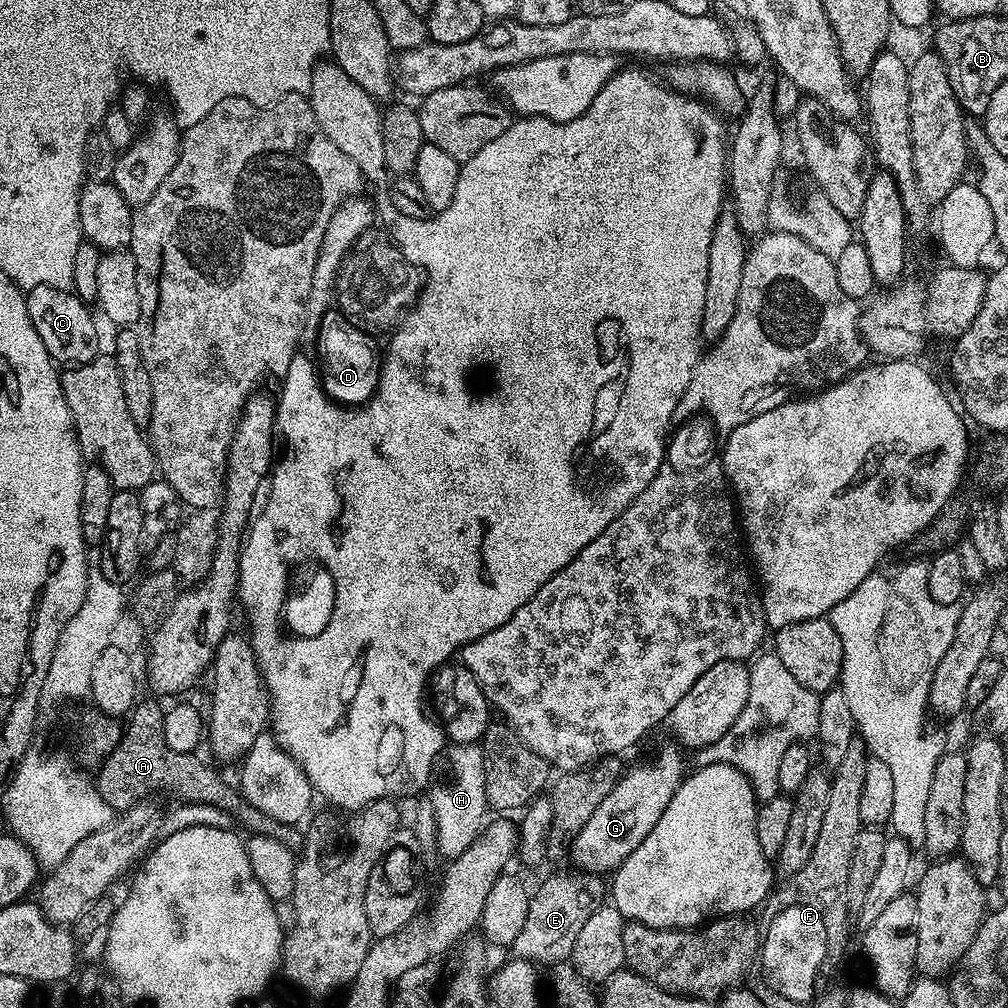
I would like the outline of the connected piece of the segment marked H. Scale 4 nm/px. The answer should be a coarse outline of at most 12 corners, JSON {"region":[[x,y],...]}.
{"region":[[452,744],[431,785],[436,852],[461,856],[484,831],[483,747]]}

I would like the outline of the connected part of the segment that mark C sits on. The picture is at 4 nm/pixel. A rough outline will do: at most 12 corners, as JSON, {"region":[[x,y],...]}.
{"region":[[54,286],[27,289],[30,322],[53,361],[101,355],[91,307]]}

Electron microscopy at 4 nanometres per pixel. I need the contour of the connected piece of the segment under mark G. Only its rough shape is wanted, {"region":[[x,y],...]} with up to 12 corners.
{"region":[[667,743],[629,767],[574,838],[577,869],[615,873],[686,775]]}

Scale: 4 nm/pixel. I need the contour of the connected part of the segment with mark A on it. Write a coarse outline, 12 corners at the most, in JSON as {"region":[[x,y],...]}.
{"region":[[165,709],[129,711],[95,787],[116,812],[168,792],[218,806],[293,854],[305,833],[243,801],[196,752],[163,737]]}

